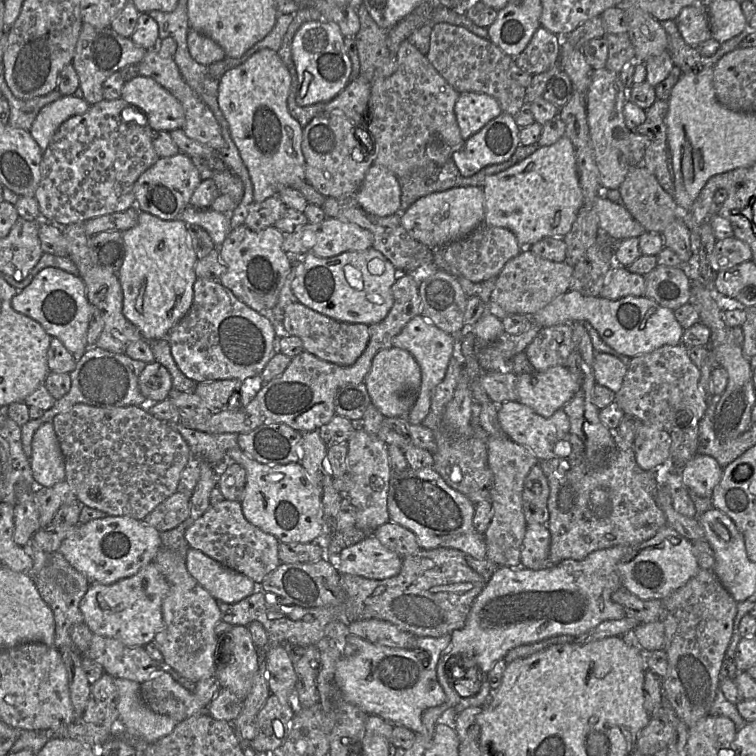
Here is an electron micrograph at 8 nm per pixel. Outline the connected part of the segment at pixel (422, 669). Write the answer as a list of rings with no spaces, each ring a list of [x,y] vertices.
[[[349,634],[346,637],[346,643],[353,644],[356,647],[356,651],[351,656],[344,656],[344,648],[343,648],[342,657],[340,658],[340,660],[338,661],[338,663],[336,665],[335,682],[336,682],[337,686],[339,687],[342,695],[343,695],[343,698],[348,703],[358,707],[359,709],[361,709],[363,712],[365,712],[368,715],[379,716],[380,718],[382,718],[383,720],[385,720],[386,722],[388,722],[392,725],[404,726],[416,734],[421,730],[421,727],[422,727],[421,715],[422,715],[423,711],[426,710],[427,708],[439,706],[446,701],[446,695],[437,680],[436,667],[437,667],[437,663],[440,659],[442,652],[448,647],[450,641],[451,641],[451,635],[449,635],[449,634],[446,634],[444,636],[437,637],[437,638],[418,637],[416,647],[412,650],[408,650],[408,649],[391,648],[391,647],[385,647],[385,646],[372,644],[372,643],[367,642],[366,640],[363,640],[357,636]]]

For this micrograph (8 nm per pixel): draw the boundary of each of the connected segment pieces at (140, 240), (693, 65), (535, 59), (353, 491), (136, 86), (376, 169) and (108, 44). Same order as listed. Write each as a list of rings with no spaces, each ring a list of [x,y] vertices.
[[[139,211],[135,227],[122,232],[125,256],[117,273],[123,292],[122,312],[149,342],[166,338],[189,311],[197,279],[197,256],[192,247],[187,224],[181,219],[162,220]]]
[[[675,20],[661,22],[668,35],[668,52],[675,66],[684,72],[698,72],[705,66],[714,66],[727,53],[733,51],[747,36],[747,30],[721,43],[719,49],[710,57],[700,54],[698,47],[687,44]]]
[[[540,26],[526,48],[513,57],[525,72],[535,75],[559,64],[561,37]]]
[[[358,426],[347,441],[347,473],[351,477],[351,488],[346,493],[356,508],[355,526],[373,534],[382,524],[390,521],[388,512],[388,489],[391,466],[387,444],[378,435],[369,434]]]
[[[138,75],[125,82],[120,98],[143,111],[153,130],[172,131],[184,124],[182,104],[151,77]]]
[[[373,164],[367,171],[355,199],[369,214],[385,217],[399,213],[400,185],[386,167]]]
[[[83,23],[72,60],[79,78],[79,87],[84,94],[83,98],[89,105],[104,100],[104,81],[126,65],[140,63],[146,53],[147,49],[136,45],[130,37],[125,38],[120,36],[111,27],[100,29],[88,23]]]

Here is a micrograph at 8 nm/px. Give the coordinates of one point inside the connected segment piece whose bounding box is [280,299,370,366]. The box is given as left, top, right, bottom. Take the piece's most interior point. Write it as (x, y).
(341, 343)

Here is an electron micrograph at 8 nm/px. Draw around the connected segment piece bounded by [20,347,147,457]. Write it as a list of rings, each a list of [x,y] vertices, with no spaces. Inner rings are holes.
[[[91,347],[86,350],[78,361],[76,368],[70,373],[71,388],[62,398],[37,419],[29,419],[21,427],[22,448],[27,457],[31,457],[32,438],[36,430],[46,422],[52,422],[53,418],[75,404],[86,404],[95,407],[113,408],[126,406],[140,406],[146,398],[139,389],[139,376],[147,363],[134,360],[124,353],[113,353],[99,347]]]

